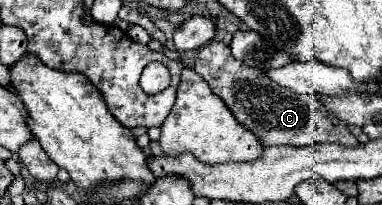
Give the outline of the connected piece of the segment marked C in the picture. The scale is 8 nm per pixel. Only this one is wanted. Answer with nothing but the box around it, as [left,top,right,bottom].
[194,42,358,146]

